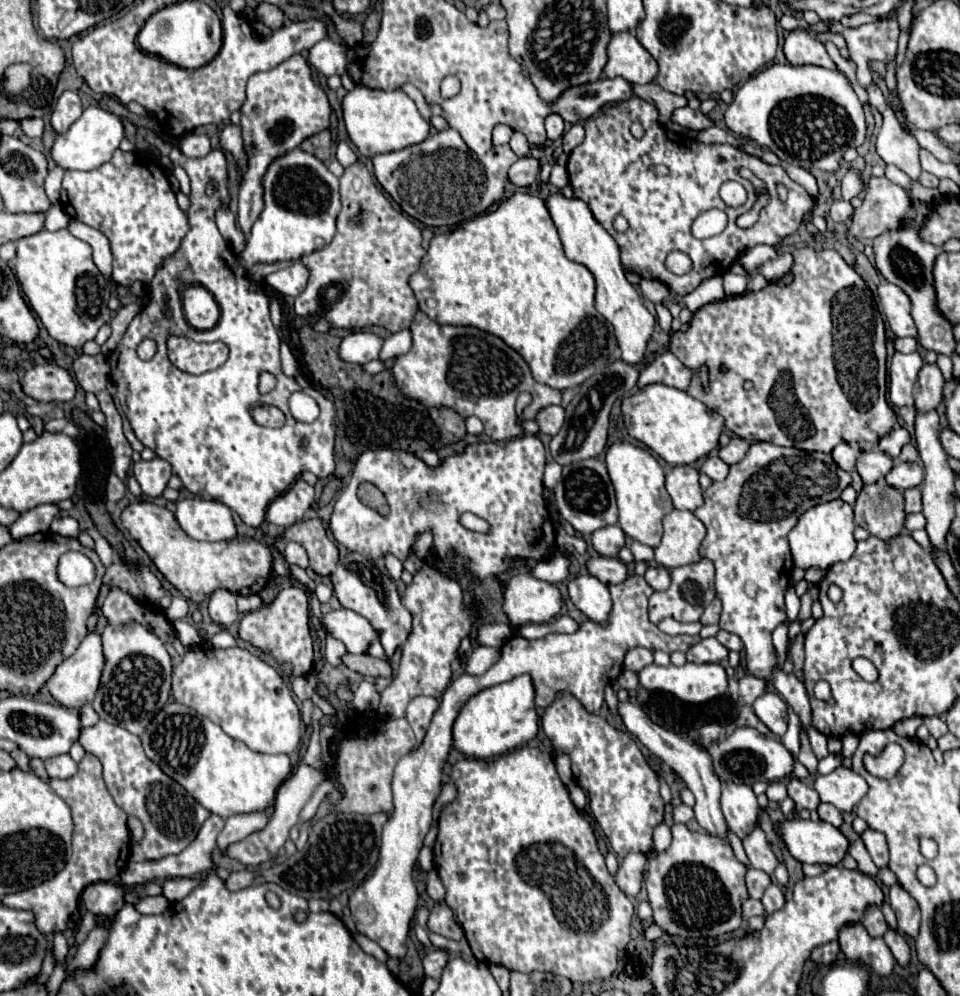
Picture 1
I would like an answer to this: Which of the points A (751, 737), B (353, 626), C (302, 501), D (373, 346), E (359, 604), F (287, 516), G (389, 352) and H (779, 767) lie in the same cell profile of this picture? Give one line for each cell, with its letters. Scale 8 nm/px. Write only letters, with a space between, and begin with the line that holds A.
A H
B
C F
D
E
G

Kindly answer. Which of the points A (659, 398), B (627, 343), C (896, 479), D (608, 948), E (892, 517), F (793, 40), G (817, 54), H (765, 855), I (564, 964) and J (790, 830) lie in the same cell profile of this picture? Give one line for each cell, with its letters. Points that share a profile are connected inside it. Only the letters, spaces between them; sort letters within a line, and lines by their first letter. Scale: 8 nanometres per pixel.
A
B
C
D I
E
F G
H
J

